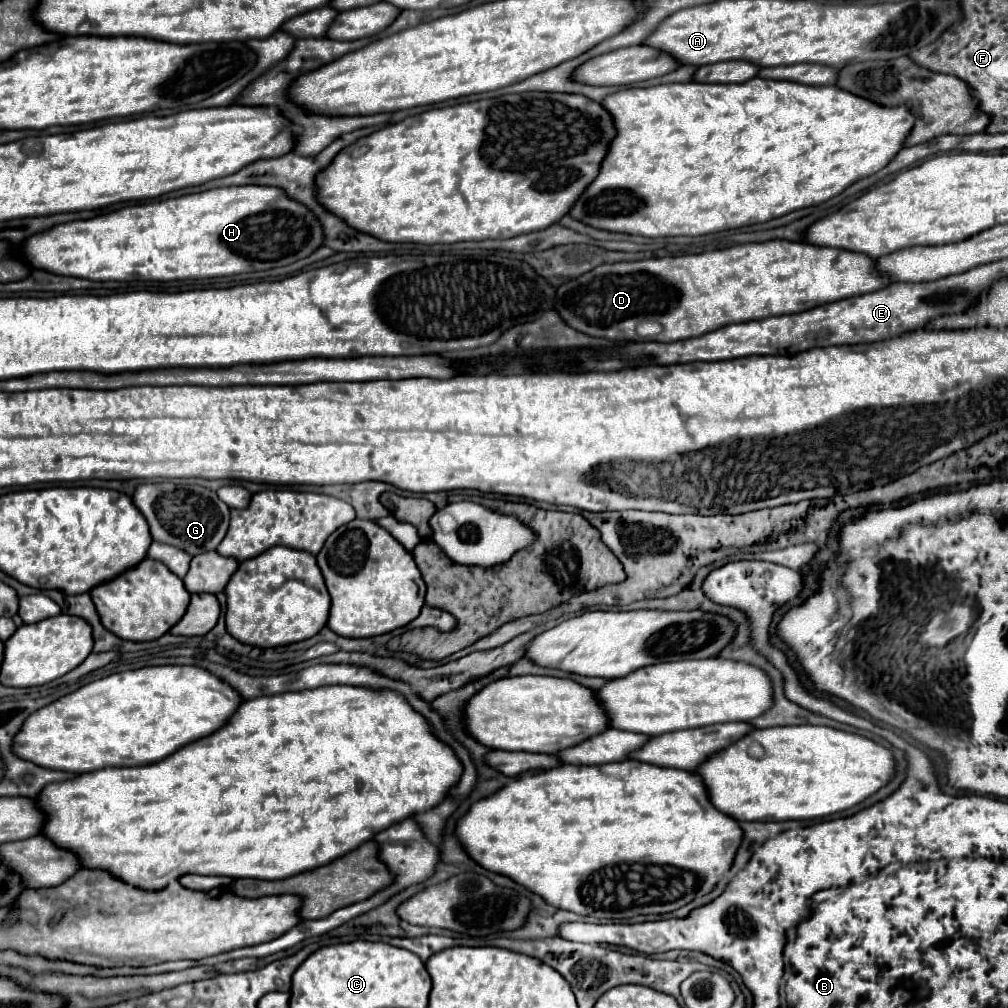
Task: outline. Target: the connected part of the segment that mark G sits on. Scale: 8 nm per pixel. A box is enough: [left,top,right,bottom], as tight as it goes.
[132,480,230,556]

